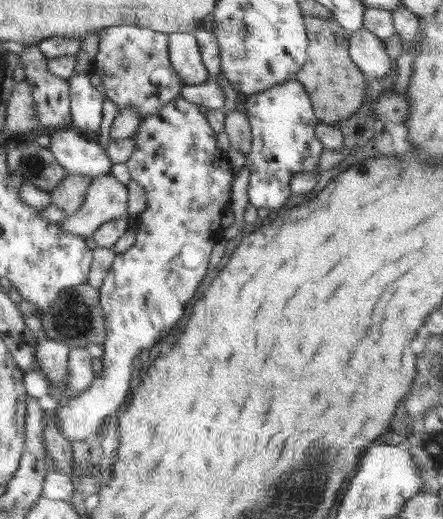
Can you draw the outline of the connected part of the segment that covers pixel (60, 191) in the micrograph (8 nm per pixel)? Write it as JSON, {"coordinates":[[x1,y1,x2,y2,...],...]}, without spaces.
{"coordinates":[[65,174,64,179,50,192,56,204,67,216,74,215,84,203,93,178,84,174]]}

